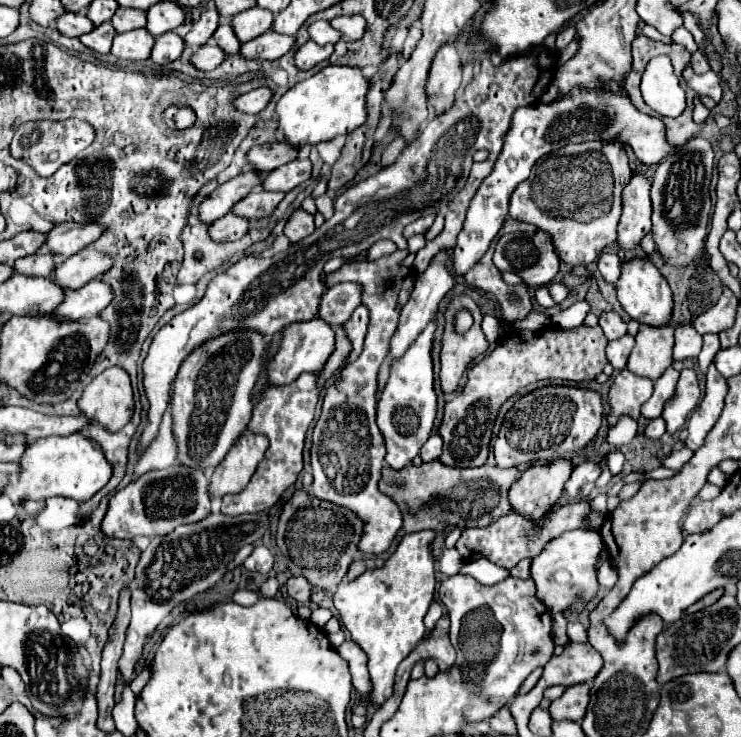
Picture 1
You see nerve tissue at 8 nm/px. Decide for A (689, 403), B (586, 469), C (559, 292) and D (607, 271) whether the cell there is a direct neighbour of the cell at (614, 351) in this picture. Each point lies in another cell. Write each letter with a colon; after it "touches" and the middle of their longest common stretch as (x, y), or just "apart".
A: apart
B: apart
C: apart
D: apart

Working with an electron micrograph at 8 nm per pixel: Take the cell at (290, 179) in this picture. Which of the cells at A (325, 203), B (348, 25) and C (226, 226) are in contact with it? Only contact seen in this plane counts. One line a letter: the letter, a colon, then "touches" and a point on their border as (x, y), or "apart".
A: apart
B: apart
C: apart

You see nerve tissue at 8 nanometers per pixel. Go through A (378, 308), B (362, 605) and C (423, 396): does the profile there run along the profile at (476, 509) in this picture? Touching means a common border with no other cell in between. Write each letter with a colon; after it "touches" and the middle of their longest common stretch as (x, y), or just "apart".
A: touches (393, 502)
B: touches (412, 532)
C: touches (394, 468)

